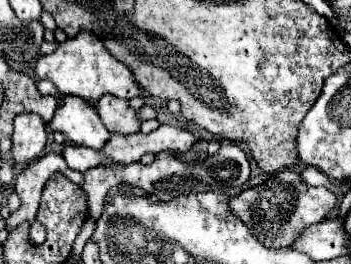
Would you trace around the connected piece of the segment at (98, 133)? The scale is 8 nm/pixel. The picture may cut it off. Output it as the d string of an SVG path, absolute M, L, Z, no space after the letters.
M75 96L63 98L63 104L57 108L49 128L67 134L67 138L73 140L77 146L95 150L103 148L103 144L111 138L111 132L99 120L95 108Z

